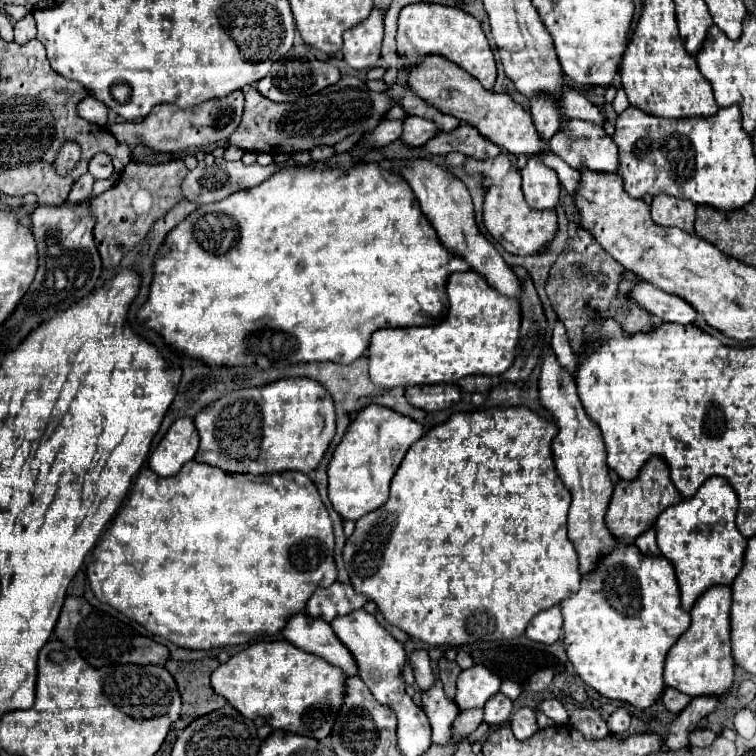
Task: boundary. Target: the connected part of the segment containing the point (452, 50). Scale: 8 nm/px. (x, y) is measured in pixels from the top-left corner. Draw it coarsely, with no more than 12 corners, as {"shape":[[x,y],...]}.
{"shape":[[404,6],[396,52],[414,64],[444,56],[486,90],[496,62],[480,22],[462,8]]}

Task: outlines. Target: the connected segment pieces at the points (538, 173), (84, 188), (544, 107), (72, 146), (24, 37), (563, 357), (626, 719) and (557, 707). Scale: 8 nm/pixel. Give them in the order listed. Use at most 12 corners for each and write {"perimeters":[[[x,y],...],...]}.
{"perimeters":[[[540,158],[520,170],[522,192],[534,210],[558,204],[560,180]],[[90,172],[76,180],[68,202],[76,204],[88,198],[94,178]],[[534,98],[530,112],[538,134],[548,142],[562,114],[550,98]],[[66,142],[58,152],[54,170],[68,174],[80,160],[76,142]],[[34,16],[14,24],[14,40],[26,44],[36,38]],[[558,320],[552,336],[552,350],[558,364],[574,376],[574,356],[564,324]],[[618,708],[608,718],[612,734],[622,734],[630,726],[626,708]],[[544,700],[536,710],[556,724],[568,722],[568,712],[558,700]]]}

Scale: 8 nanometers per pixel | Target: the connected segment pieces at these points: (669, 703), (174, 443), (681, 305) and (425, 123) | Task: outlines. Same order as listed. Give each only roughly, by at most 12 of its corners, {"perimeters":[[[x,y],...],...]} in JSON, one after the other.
{"perimeters":[[[666,688],[662,702],[672,714],[680,714],[690,704],[686,696],[674,688]],[[192,418],[176,420],[150,454],[156,474],[174,476],[198,450]],[[638,282],[630,296],[650,314],[694,324],[696,310],[676,294]],[[408,116],[402,142],[424,146],[438,126],[434,122]]]}

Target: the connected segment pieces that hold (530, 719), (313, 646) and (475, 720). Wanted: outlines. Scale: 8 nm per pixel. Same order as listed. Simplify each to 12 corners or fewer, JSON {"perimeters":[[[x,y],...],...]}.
{"perimeters":[[[532,708],[512,714],[510,728],[518,740],[530,738],[536,730]],[[294,614],[282,630],[294,646],[356,676],[356,662],[332,626]],[[462,710],[454,736],[468,738],[482,724],[484,710]]]}

